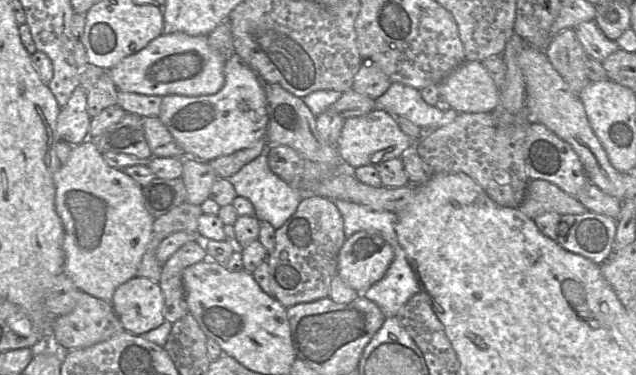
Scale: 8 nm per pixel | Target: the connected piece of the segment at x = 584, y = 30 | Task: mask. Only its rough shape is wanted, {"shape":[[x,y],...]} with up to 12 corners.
{"shape":[[594,21],[574,31],[587,55],[600,62],[620,49]]}

